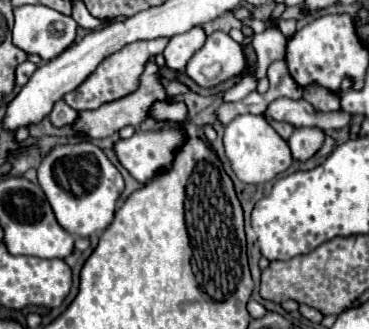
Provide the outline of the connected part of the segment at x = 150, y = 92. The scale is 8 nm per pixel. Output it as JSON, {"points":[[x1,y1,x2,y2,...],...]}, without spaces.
{"points":[[149,61,141,75,141,87,133,95,127,95,125,99,117,99,117,103,105,103,97,111,81,111,79,119,73,127,79,133,89,135,89,139,103,139,103,137,117,133,121,127,127,127,127,125,139,127,149,117,149,109,155,101,167,101,167,93,165,93,165,87,161,85,161,75,159,75,157,63]]}

